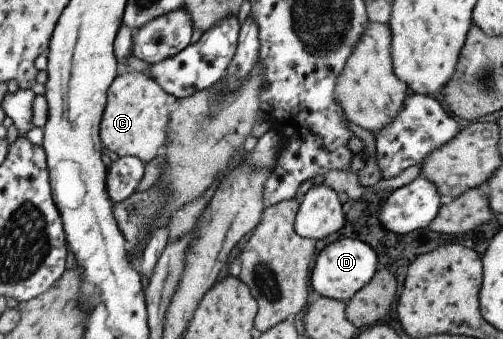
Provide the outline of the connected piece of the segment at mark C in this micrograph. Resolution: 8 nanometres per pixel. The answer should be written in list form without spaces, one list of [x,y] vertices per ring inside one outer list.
[[[142,72],[116,75],[109,84],[98,127],[98,136],[104,151],[113,151],[117,157],[137,157],[143,163],[151,161],[164,144],[168,115],[176,100],[175,96],[165,93],[151,76]]]

